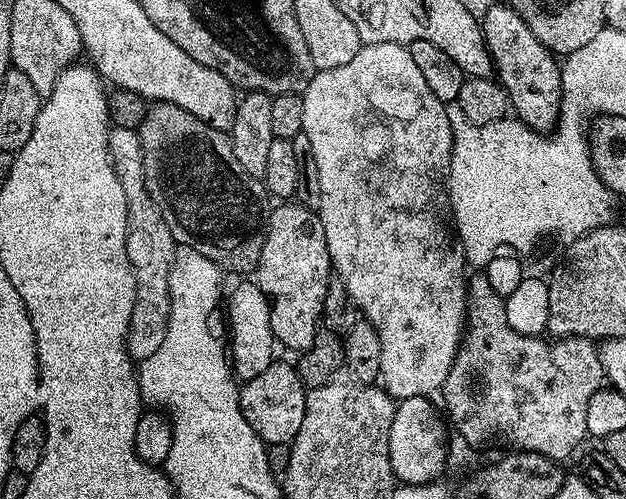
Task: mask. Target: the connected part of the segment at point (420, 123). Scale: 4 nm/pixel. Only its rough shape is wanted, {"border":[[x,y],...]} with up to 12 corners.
{"border":[[407,47],[317,71],[302,122],[334,275],[363,319],[454,362],[446,216],[380,216],[380,152],[452,152]]}

